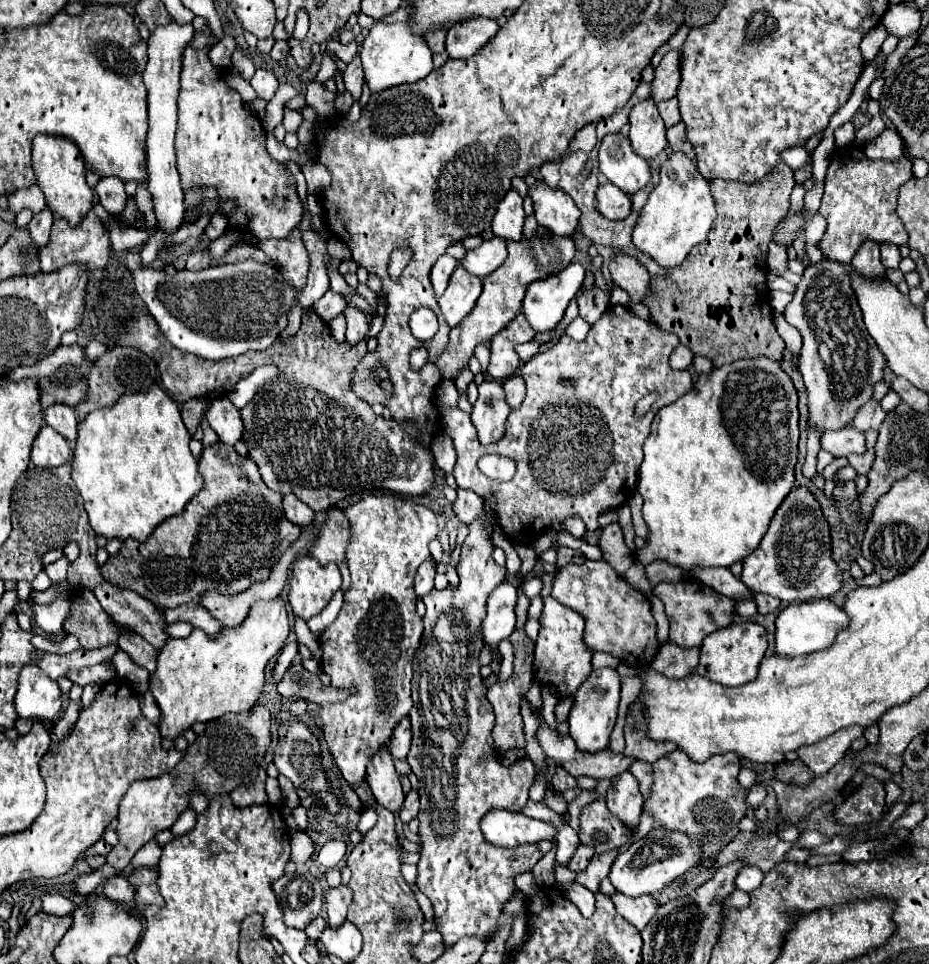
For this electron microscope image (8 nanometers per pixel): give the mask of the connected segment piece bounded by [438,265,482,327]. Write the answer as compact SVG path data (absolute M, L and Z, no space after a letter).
M462 265L456 267L448 289L438 299L442 315L450 327L456 327L476 305L478 297L482 293L482 281L468 273Z

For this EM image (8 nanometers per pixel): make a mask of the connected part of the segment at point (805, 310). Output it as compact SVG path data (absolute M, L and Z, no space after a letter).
M822 259L808 267L802 273L794 299L784 311L786 321L798 327L804 337L798 371L802 373L808 391L808 423L820 435L824 431L846 427L854 419L856 411L870 401L872 389L884 379L886 369L884 355L864 329L862 311L850 287L848 269L848 265L830 259Z

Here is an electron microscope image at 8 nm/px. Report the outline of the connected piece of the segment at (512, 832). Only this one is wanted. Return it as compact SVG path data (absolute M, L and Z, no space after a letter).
M492 809L482 819L484 837L500 847L516 847L522 843L552 841L556 837L556 825L548 821L536 821L522 813Z

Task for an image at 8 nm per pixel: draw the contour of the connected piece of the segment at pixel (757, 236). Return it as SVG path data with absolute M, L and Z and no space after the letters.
M780 161L764 181L756 181L756 185L744 185L742 181L726 181L712 179L710 189L716 201L716 221L708 231L706 241L696 245L692 253L680 267L668 271L666 277L654 277L650 281L650 293L644 299L644 305L650 309L654 323L660 329L672 331L680 337L682 345L690 347L692 353L708 357L714 367L722 367L726 363L734 363L738 359L754 359L766 355L770 359L782 359L784 339L778 335L772 321L770 307L770 291L766 287L766 255L768 245L772 241L772 231L778 221L788 213L790 193L794 189L792 169Z

